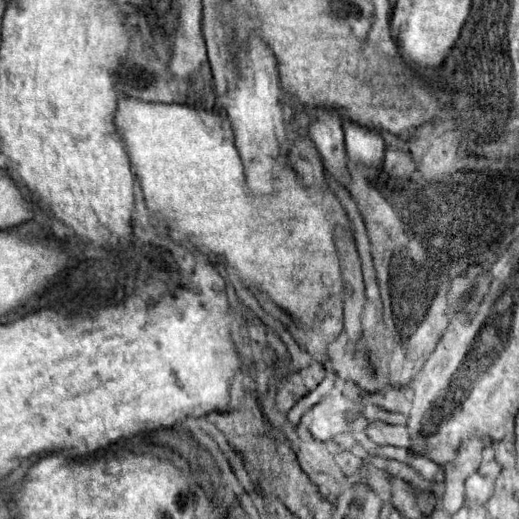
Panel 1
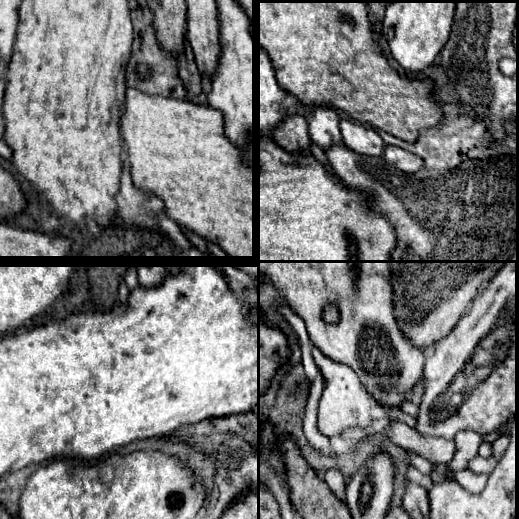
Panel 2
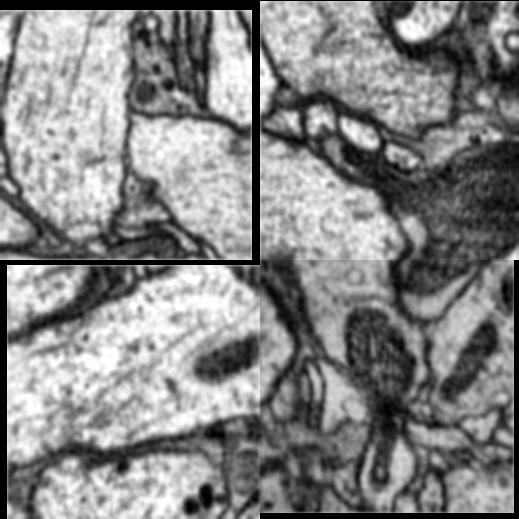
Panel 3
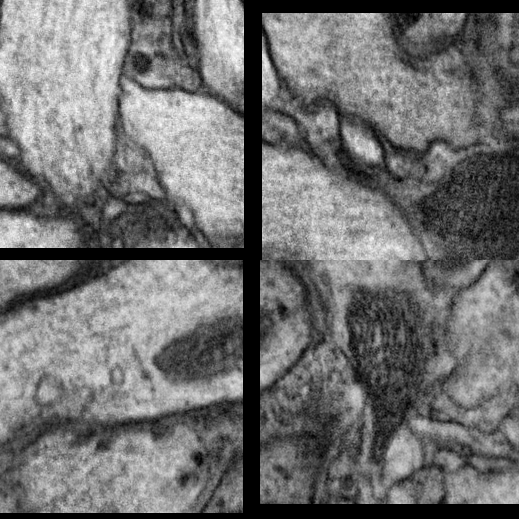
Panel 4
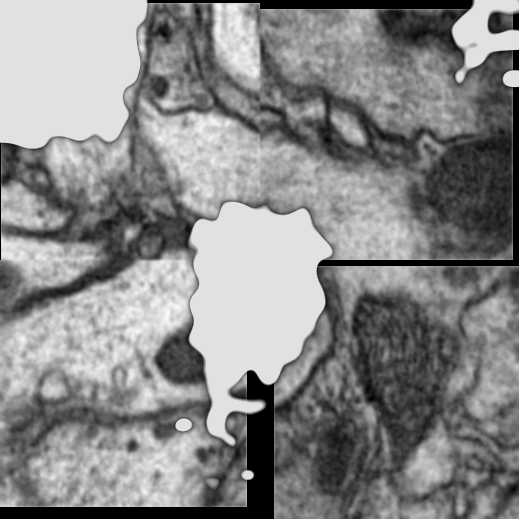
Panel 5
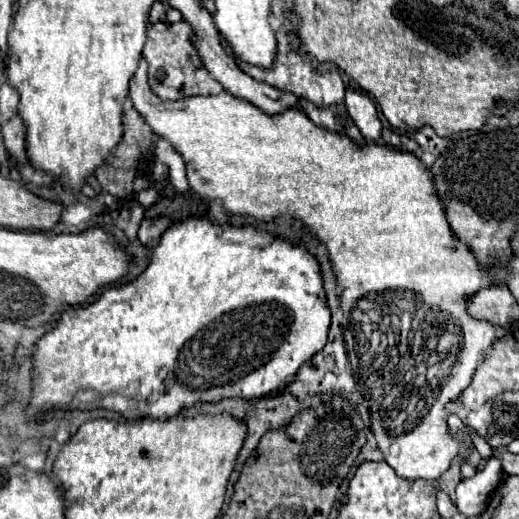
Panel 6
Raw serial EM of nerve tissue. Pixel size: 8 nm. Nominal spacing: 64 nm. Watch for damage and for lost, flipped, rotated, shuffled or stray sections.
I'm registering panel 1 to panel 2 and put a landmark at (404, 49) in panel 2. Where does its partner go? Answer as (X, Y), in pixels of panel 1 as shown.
(419, 34)

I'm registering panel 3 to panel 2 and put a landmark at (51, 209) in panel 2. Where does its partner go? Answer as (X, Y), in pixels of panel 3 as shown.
(57, 241)

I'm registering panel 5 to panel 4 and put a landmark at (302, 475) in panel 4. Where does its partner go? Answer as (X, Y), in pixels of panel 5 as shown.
(317, 502)

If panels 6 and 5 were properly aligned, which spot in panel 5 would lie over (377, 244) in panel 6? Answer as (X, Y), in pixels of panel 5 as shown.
(360, 242)

